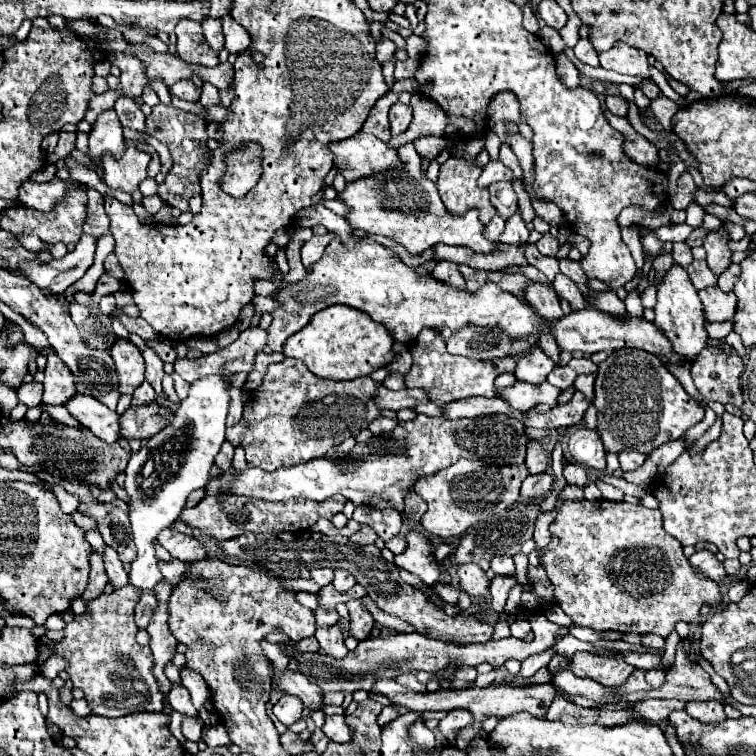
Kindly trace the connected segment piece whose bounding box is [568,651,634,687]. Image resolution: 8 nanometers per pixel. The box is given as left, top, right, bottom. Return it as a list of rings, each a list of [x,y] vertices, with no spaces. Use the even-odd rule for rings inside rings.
[[[578,651],[570,657],[568,669],[574,675],[584,675],[602,685],[612,685],[612,687],[622,685],[628,679],[628,675],[634,671],[624,661],[610,661],[606,657],[600,657],[594,653],[584,653],[584,651]]]

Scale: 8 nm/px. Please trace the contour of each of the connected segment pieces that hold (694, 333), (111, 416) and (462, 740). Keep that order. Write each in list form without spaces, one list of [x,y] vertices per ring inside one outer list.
[[[672,265],[666,271],[666,275],[656,285],[656,291],[658,291],[658,301],[654,305],[654,315],[656,315],[654,323],[668,335],[676,353],[684,355],[684,359],[688,361],[694,361],[694,357],[704,349],[704,343],[708,339],[708,333],[704,327],[706,319],[700,307],[698,291],[692,287],[688,273],[680,265]]]
[[[76,393],[72,399],[68,399],[64,403],[64,407],[82,425],[88,425],[88,429],[96,437],[100,437],[102,441],[106,441],[106,443],[118,441],[118,413],[116,411],[110,411],[96,397]]]
[[[378,677],[374,681],[372,693],[380,693],[386,699],[390,699],[394,705],[404,705],[412,711],[450,711],[456,707],[464,707],[472,713],[474,723],[460,731],[457,739],[457,749],[466,751],[467,745],[472,738],[482,731],[482,721],[486,717],[504,717],[504,715],[512,715],[516,711],[528,711],[534,717],[542,718],[544,713],[548,711],[550,703],[552,703],[552,695],[554,695],[554,685],[552,683],[542,683],[542,685],[530,685],[530,687],[506,687],[506,685],[490,685],[490,687],[470,687],[470,689],[462,689],[462,691],[446,691],[446,689],[438,689],[434,693],[416,693],[410,691],[406,687],[402,687],[400,683],[396,683],[394,679],[388,677]]]

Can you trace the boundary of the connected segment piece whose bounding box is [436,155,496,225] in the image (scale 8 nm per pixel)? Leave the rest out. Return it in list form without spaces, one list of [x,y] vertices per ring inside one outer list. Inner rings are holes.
[[[452,155],[446,163],[440,165],[438,191],[448,211],[460,215],[472,207],[480,209],[480,221],[486,225],[496,209],[490,203],[488,189],[478,187],[476,179],[480,177],[482,167],[476,165],[476,157],[464,159]]]

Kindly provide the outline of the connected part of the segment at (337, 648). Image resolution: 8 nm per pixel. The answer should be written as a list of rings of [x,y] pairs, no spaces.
[[[340,625],[316,627],[314,637],[318,639],[318,643],[326,655],[330,655],[334,659],[344,659],[348,655],[348,647],[344,645],[344,635],[342,635]]]

